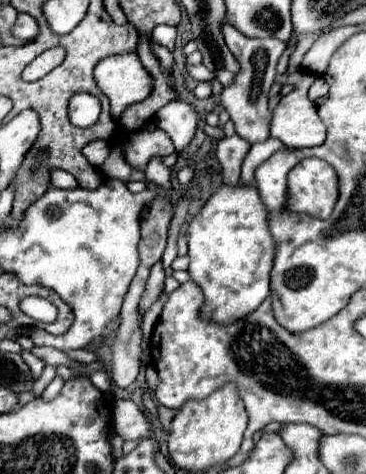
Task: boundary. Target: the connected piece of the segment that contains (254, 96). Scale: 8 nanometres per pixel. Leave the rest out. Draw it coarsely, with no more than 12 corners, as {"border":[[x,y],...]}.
{"border":[[221,23],[241,63],[221,93],[239,137],[269,139],[269,89],[287,45]]}

